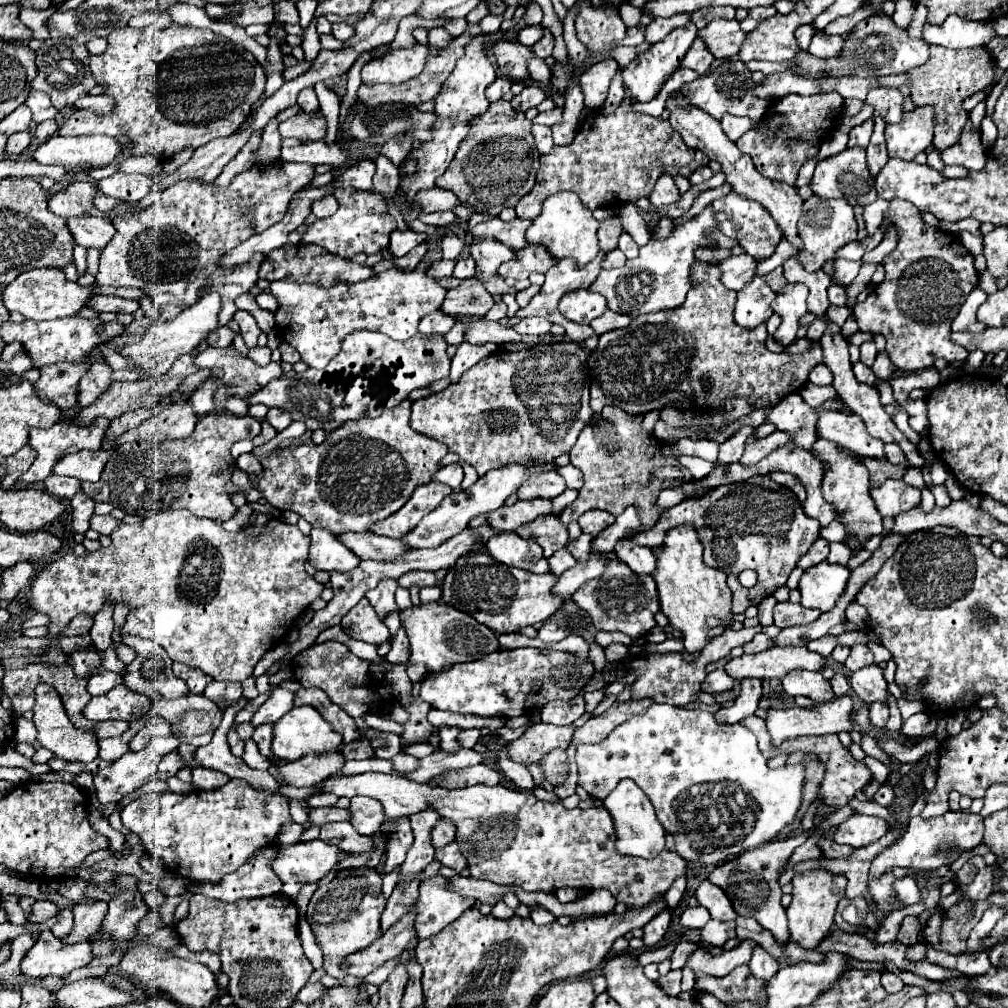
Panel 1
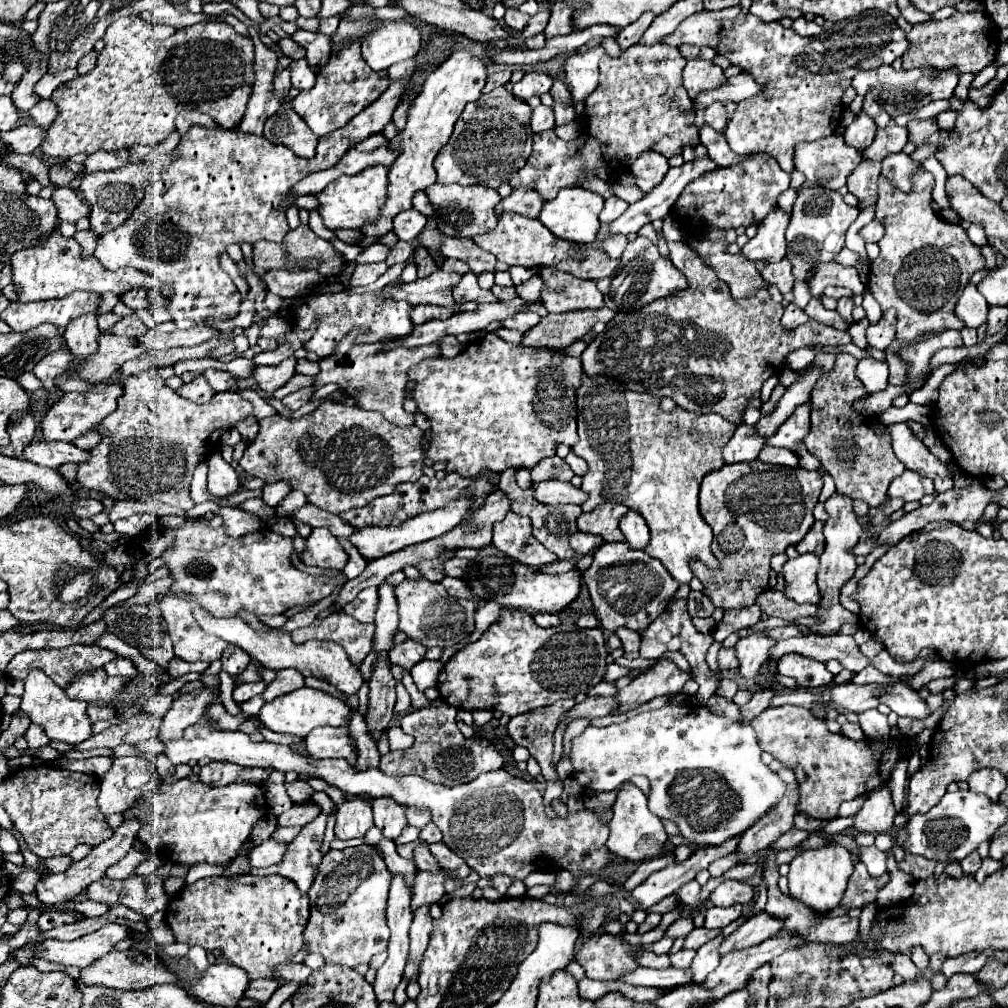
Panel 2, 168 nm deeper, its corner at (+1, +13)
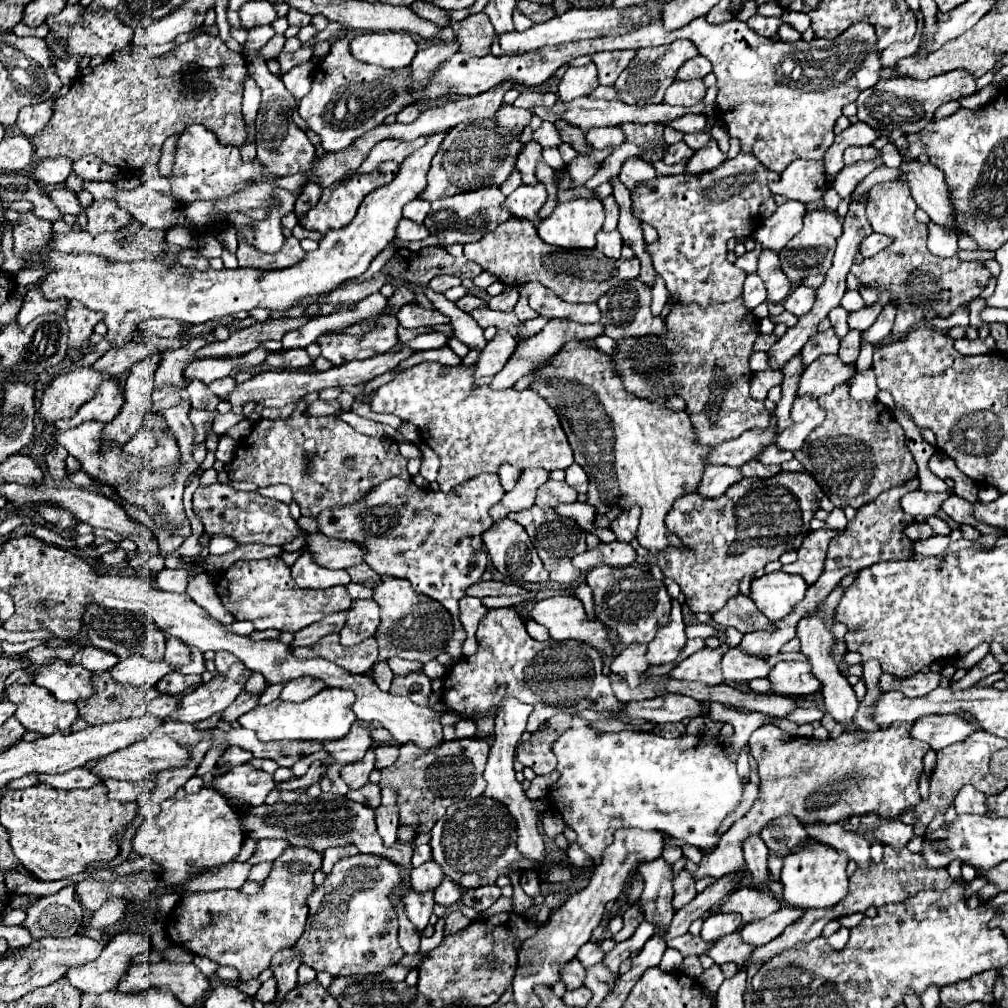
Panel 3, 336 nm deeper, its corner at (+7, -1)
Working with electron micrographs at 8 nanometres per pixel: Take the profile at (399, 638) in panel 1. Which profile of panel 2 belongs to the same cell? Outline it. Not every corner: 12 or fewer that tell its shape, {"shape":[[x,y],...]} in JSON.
{"shape":[[406,638],[392,646],[392,664],[412,668],[426,648]]}

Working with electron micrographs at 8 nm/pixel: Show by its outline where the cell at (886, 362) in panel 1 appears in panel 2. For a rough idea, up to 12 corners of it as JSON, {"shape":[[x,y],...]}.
{"shape":[[894,310],[868,326],[868,344],[886,350],[896,338]]}

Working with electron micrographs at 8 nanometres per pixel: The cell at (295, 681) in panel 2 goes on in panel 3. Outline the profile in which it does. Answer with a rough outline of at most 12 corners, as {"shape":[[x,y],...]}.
{"shape":[[310,676],[290,680],[280,698],[304,702],[324,688]]}

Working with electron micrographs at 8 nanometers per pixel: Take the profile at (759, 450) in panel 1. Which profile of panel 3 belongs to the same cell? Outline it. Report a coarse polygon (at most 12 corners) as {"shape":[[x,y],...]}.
{"shape":[[706,466],[696,492],[718,498],[742,480],[740,468]]}

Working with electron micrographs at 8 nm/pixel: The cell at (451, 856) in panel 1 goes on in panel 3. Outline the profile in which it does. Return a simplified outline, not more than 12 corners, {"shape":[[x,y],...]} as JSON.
{"shape":[[450,878],[434,890],[440,906],[452,906],[462,896],[462,888]]}

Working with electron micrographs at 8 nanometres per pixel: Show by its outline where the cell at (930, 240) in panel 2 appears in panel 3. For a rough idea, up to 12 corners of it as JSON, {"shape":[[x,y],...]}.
{"shape":[[904,182],[870,190],[894,242],[850,272],[898,298],[892,332],[928,326],[990,282],[982,260],[938,258]]}

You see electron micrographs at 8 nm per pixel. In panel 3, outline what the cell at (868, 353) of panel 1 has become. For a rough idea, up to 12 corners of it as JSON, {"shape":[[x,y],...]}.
{"shape":[[860,332],[840,340],[840,360],[854,364],[860,352]]}

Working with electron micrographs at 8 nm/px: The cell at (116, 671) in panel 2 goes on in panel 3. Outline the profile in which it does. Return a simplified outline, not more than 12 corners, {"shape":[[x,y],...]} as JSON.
{"shape":[[144,656],[120,660],[110,674],[120,684],[158,684],[176,668]]}

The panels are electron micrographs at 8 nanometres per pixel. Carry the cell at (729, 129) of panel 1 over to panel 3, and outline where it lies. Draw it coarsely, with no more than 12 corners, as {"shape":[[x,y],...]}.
{"shape":[[684,114],[670,126],[684,134],[702,132],[706,116]]}

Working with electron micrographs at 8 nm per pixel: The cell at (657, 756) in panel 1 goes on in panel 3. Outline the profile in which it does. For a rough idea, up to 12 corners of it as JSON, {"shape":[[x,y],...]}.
{"shape":[[716,736],[552,744],[550,810],[596,866],[614,830],[708,852],[744,780]]}

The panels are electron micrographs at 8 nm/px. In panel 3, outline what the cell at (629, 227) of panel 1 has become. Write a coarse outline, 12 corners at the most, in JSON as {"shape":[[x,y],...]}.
{"shape":[[658,274],[652,287],[651,311],[661,314],[668,290]]}

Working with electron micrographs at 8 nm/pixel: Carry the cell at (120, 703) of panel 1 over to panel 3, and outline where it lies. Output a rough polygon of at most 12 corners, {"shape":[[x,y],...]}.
{"shape":[[54,660],[38,668],[34,682],[58,700],[94,694],[90,672]]}

